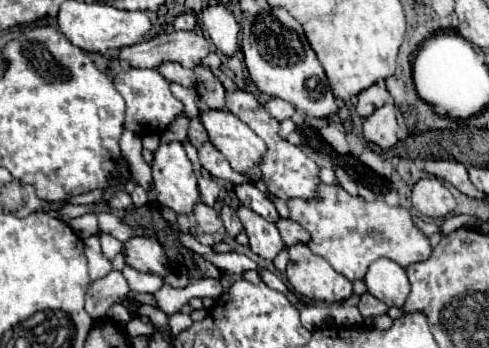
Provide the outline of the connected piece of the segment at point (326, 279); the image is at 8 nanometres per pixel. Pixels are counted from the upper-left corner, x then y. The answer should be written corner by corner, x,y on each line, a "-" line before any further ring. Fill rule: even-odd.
306,243
288,247
290,261
286,277
292,289
308,301
340,303
352,295
352,283
336,273
328,261
314,255

